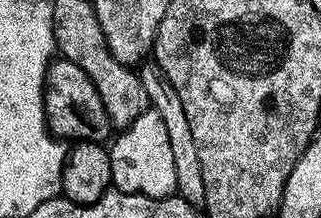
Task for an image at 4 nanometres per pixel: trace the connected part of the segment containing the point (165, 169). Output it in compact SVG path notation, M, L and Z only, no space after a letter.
M151 107L135 125L121 132L109 146L112 159L113 188L119 193L139 193L157 201L177 194L176 159L172 155L172 142L163 114Z

